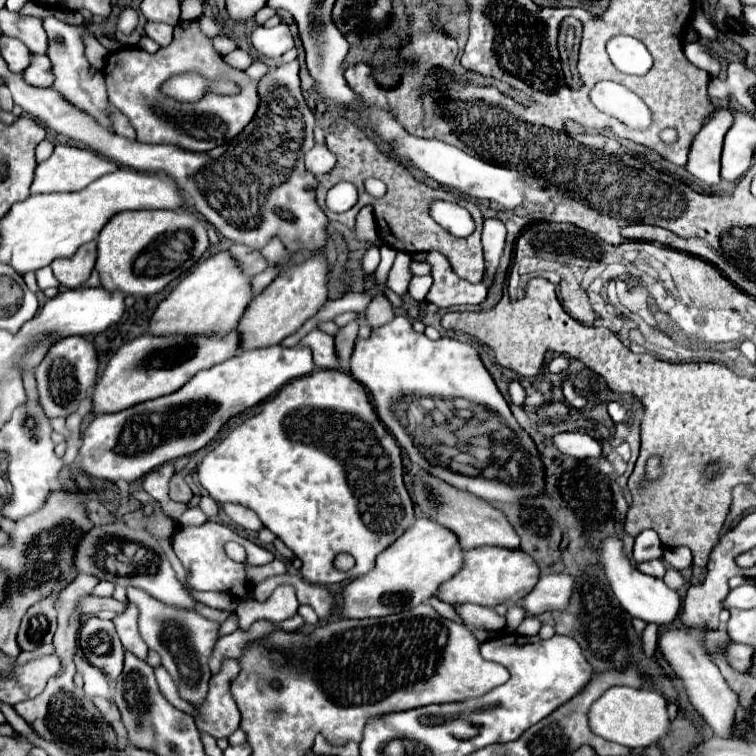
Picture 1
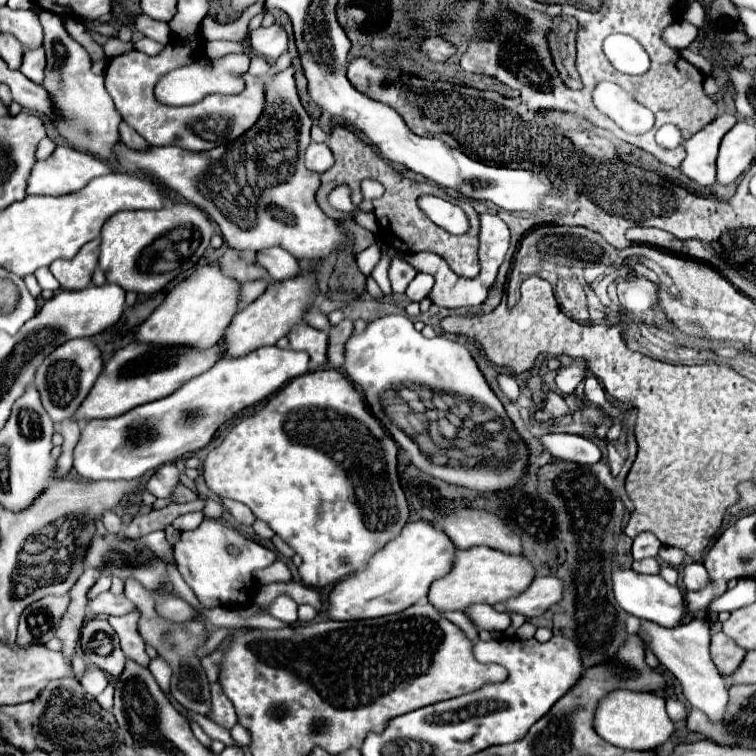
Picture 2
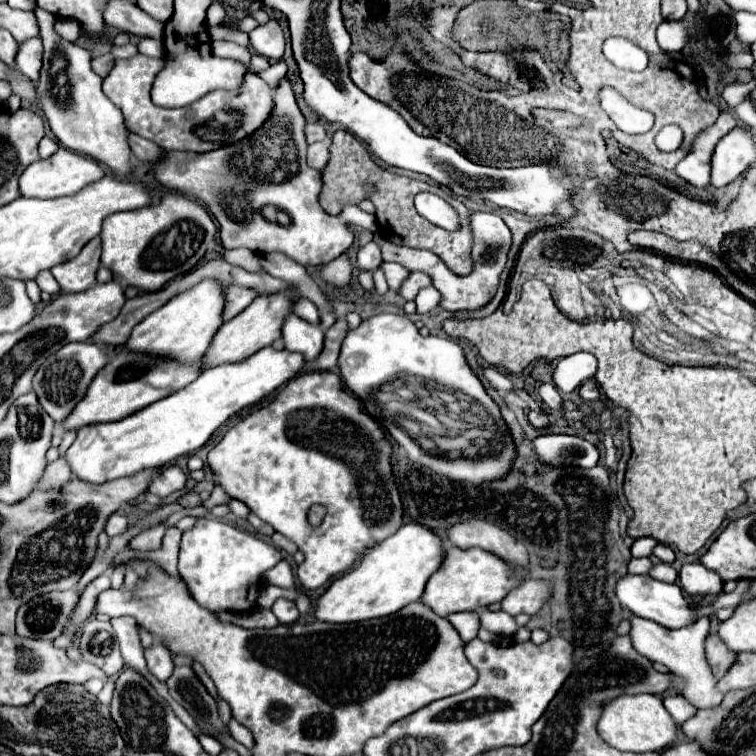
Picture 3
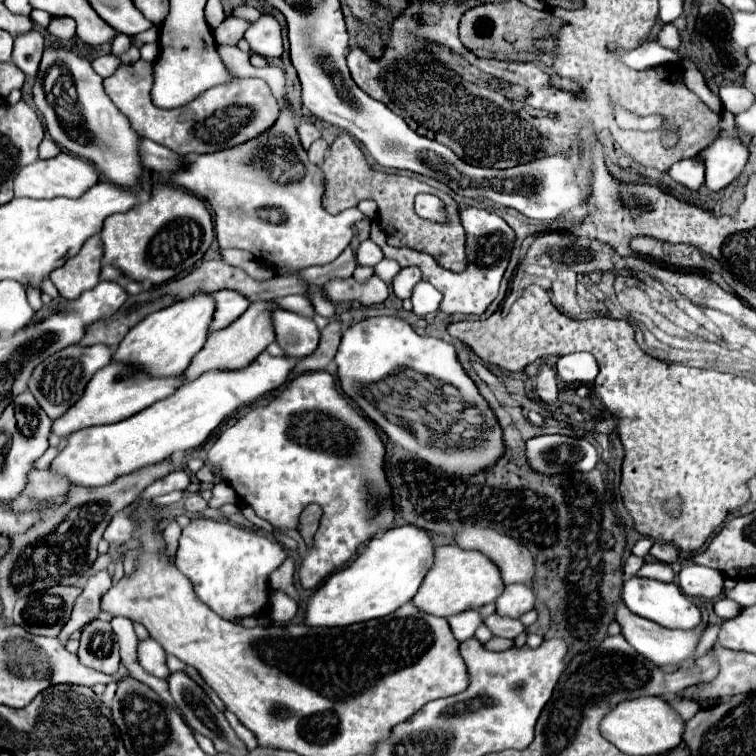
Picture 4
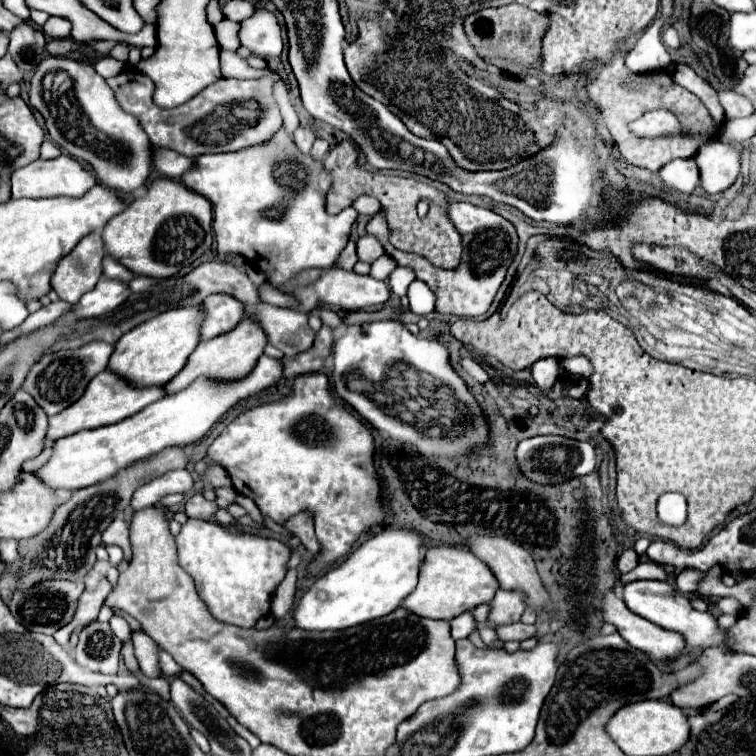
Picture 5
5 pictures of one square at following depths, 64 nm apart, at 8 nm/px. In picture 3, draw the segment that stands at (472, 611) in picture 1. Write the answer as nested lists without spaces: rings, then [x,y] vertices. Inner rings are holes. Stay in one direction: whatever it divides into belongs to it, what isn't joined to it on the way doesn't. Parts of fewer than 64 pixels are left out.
[[[480,610],[480,622],[482,626],[496,634],[496,636],[514,636],[518,632],[518,624],[512,616],[508,616],[506,612],[490,612],[490,610]]]

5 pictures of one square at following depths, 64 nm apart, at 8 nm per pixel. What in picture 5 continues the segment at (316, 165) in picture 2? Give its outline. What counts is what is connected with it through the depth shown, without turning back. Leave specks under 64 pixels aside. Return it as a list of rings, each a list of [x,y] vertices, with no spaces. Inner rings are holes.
[[[316,138],[314,146],[312,146],[312,150],[310,150],[310,156],[312,156],[314,160],[324,160],[324,156],[326,156],[328,150],[330,150],[330,144],[328,144],[326,140],[322,140],[322,138]]]

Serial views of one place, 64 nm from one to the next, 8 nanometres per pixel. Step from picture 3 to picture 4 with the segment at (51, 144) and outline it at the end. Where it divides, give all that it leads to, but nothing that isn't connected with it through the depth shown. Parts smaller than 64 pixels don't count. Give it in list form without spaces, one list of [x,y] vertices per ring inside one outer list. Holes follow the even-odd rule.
[[[44,138],[40,144],[40,158],[54,158],[60,154],[60,148],[56,142],[52,142],[50,138]]]

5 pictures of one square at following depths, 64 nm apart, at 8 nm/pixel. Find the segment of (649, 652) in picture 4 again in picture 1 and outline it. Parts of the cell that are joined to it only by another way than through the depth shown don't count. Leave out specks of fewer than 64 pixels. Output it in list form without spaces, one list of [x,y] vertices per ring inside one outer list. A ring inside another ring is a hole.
[[[692,626],[692,628],[666,628],[658,632],[658,648],[664,660],[670,664],[674,674],[684,682],[686,694],[690,704],[700,712],[706,720],[706,724],[712,728],[712,732],[720,738],[730,736],[732,730],[732,716],[736,710],[736,694],[730,690],[726,680],[722,678],[718,666],[712,662],[706,646],[704,646],[704,636],[706,636],[704,626]]]

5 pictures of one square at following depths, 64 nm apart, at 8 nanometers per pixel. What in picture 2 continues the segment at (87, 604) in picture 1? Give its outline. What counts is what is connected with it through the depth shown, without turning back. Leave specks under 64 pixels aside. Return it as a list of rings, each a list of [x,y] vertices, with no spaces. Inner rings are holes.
[[[104,592],[100,596],[96,596],[90,604],[88,604],[92,614],[108,614],[108,616],[124,616],[128,612],[134,612],[136,606],[124,596],[124,594],[112,594],[112,592]]]

